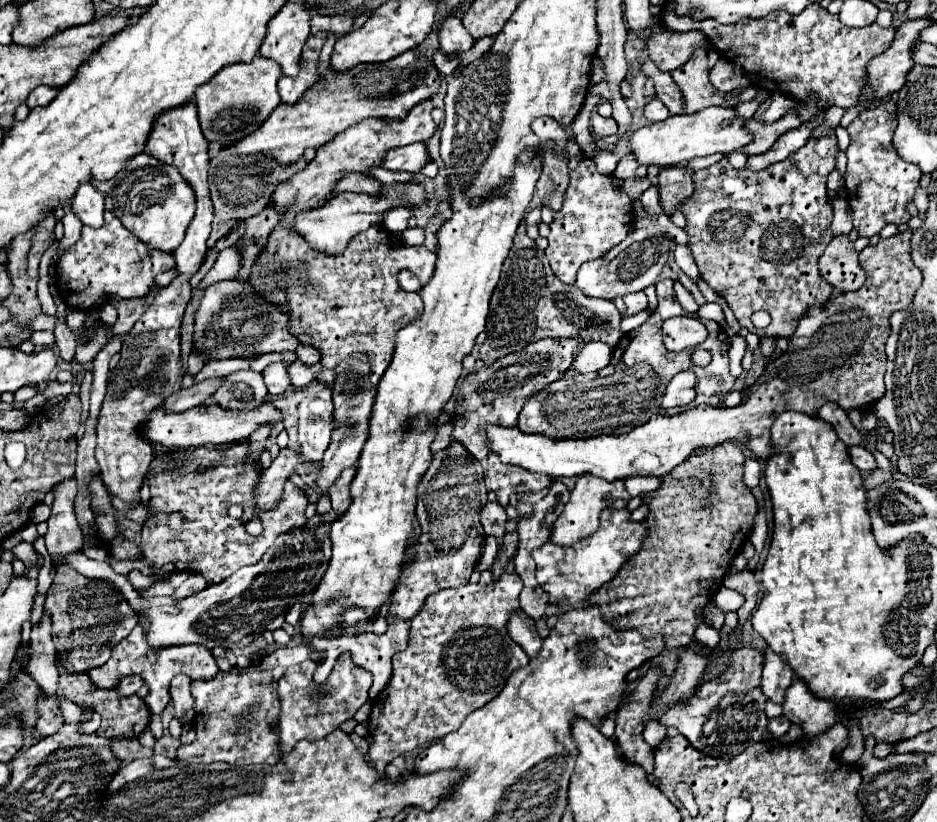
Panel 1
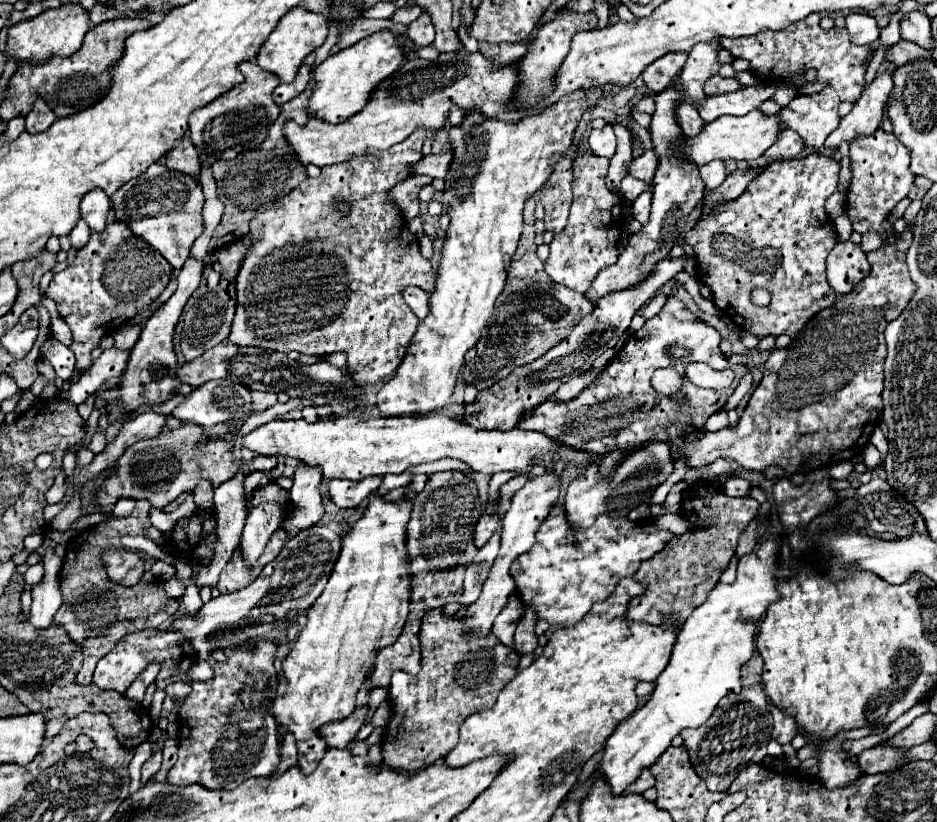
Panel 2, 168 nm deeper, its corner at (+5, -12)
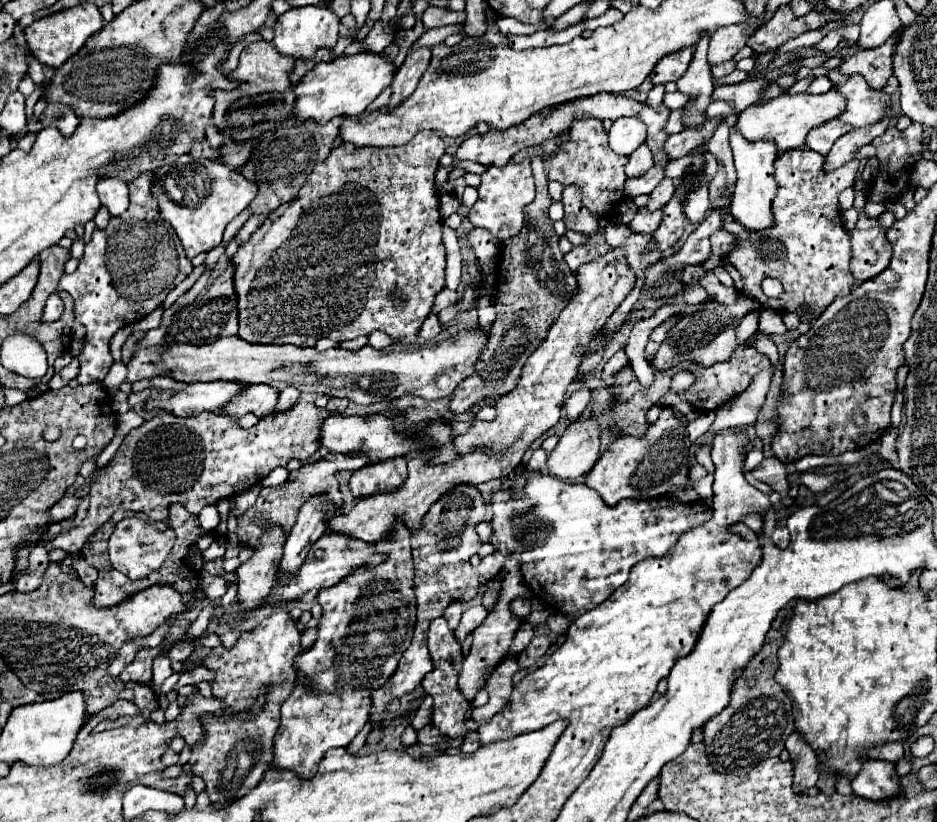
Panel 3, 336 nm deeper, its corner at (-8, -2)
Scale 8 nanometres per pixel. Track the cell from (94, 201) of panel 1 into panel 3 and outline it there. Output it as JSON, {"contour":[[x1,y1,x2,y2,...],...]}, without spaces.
{"contour":[[106,178,98,182,98,196,104,206,108,206,112,216,122,214,128,208,128,184,116,178]]}

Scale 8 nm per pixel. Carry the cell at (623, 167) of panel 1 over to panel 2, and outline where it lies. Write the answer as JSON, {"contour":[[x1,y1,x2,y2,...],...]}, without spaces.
{"contour":[[649,150,649,152,643,152,641,156,633,158,627,174,633,176,633,178,639,178,643,182,651,182,653,174,655,174,655,168,657,168,657,156,655,156,653,150]]}

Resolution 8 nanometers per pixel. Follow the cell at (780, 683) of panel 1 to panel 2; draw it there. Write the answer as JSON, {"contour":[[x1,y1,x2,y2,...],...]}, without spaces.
{"contour":[[769,702,771,714,773,714,773,738,779,744,789,744,793,740,793,736,799,732,797,722,787,714,787,712,779,712,781,708,775,708,775,704]]}

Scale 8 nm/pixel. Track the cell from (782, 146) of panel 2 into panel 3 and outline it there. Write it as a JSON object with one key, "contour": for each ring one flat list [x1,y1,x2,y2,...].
{"contour":[[830,120,826,124,822,124,820,128,814,128,810,130,808,138,806,138,806,148,826,156,832,148,832,144,836,142,836,138,840,138,842,134,848,134,850,130,854,130,854,126,842,122,842,120]]}

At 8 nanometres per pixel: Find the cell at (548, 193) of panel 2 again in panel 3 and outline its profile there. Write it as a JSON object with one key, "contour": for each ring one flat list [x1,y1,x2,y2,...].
{"contour":[[566,186,564,188,564,224,568,230,572,232,580,232,580,234,594,234,600,230,600,224,596,218,592,218,592,214,584,208,582,204,582,194,576,186]]}

